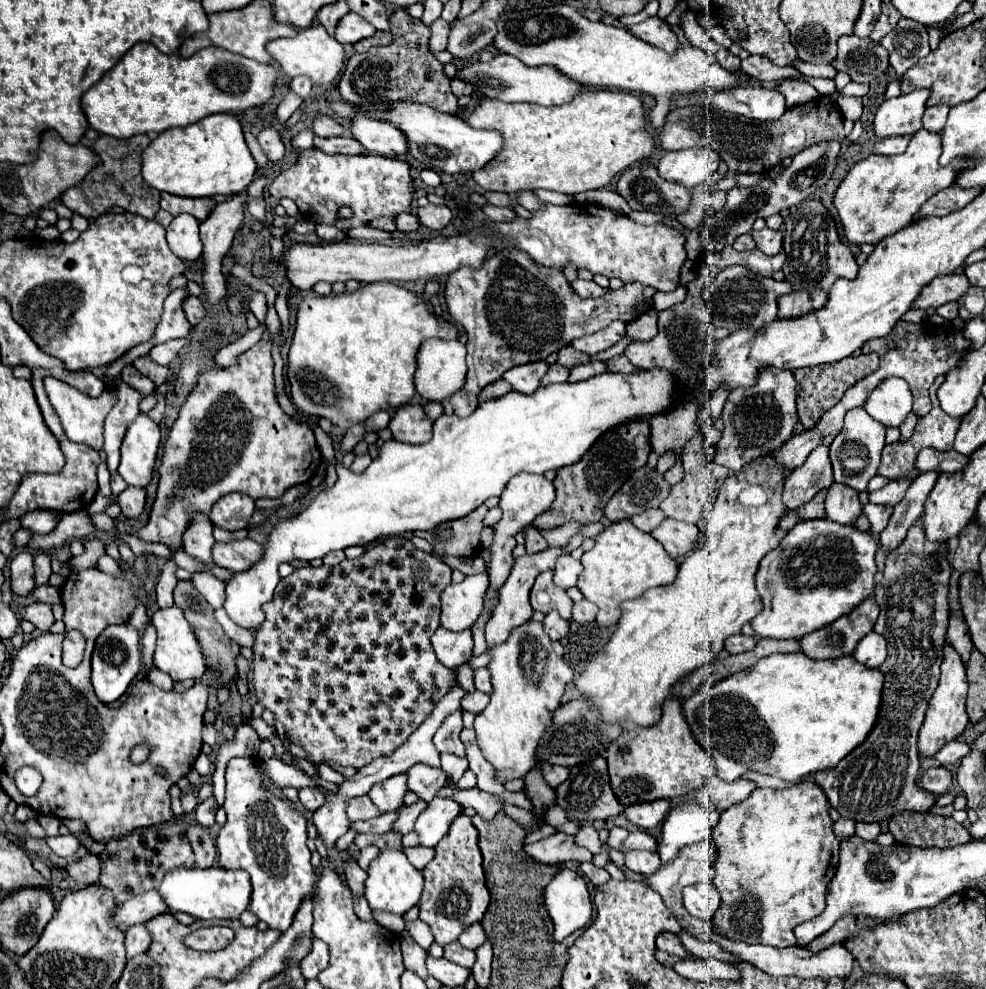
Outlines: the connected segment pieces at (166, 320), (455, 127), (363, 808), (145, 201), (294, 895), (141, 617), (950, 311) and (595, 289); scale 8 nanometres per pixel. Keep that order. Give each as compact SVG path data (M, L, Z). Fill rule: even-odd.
M175 289L171 291L171 295L165 299L165 307L161 313L161 319L155 327L153 333L153 343L165 343L169 339L179 339L179 337L187 337L191 325L185 321L185 315L181 311L181 301L187 297L187 289Z
M411 101L393 103L391 111L385 115L377 115L377 119L391 121L395 127L399 127L407 135L409 155L415 157L421 165L425 165L427 169L449 173L449 175L479 171L503 149L503 135L499 131L473 129L469 127L467 121L463 121L457 115L439 113L427 105L419 105Z
M357 797L357 799L351 799L347 803L347 817L349 821L359 821L359 819L373 819L377 817L379 811L377 807L369 801L369 797Z
M99 135L91 145L95 155L99 157L99 163L93 167L93 171L89 171L89 175L85 175L81 183L77 183L75 187L69 187L61 195L61 203L65 203L71 211L83 217L99 217L117 207L121 211L133 211L147 219L153 219L155 213L159 211L161 193L149 187L141 175L141 153L145 151L149 143L151 139L147 135L133 135L127 141L115 139L109 135ZM109 173L113 173L113 183L105 181L105 175Z
M231 759L225 779L227 793L223 809L227 811L227 823L217 835L219 861L229 871L243 869L249 873L253 887L249 911L271 929L287 931L299 905L313 895L317 885L317 873L307 847L307 819L299 809L279 797L271 797L263 789L261 765L255 759Z
M137 605L135 611L133 611L129 618L129 623L138 630L144 629L150 623L150 618L144 605Z
M951 301L951 303L945 303L941 307L937 307L937 313L947 319L947 321L955 321L959 317L959 303L957 301Z
M575 279L575 281L571 283L571 287L573 287L573 289L575 289L575 293L577 293L577 295L581 295L581 297L601 297L601 295L605 295L605 293L607 293L607 289L599 287L595 281Z

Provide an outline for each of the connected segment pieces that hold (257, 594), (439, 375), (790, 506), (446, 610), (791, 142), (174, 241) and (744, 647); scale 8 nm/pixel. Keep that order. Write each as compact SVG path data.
M641 369L635 375L601 373L579 383L557 383L541 387L531 395L511 391L501 399L481 403L469 417L441 415L435 421L435 433L431 441L423 445L409 445L395 439L385 441L379 449L379 455L363 473L353 473L351 469L339 465L337 481L333 487L323 489L299 515L291 519L281 519L273 527L263 543L263 555L251 567L251 571L231 573L231 579L225 587L225 611L237 625L245 629L257 629L265 619L263 605L273 599L273 591L281 581L277 571L281 563L289 563L293 559L309 563L313 559L323 559L329 551L347 549L351 545L365 547L379 539L413 533L417 529L429 531L445 521L461 519L479 505L483 505L485 499L501 495L513 475L521 471L545 473L549 469L573 465L607 429L635 417L651 417L655 413L663 413L673 405L675 395L675 383L665 369Z
M427 339L419 353L417 353L417 373L415 373L415 387L417 393L429 401L443 401L455 391L459 391L465 383L465 345L457 339Z
M821 445L809 455L809 459L801 467L797 467L797 471L791 471L785 477L783 503L787 511L795 511L797 507L805 505L815 497L817 491L827 489L831 483L833 471L829 461L829 447Z
M469 575L461 583L451 583L441 593L441 625L449 631L469 629L483 607L489 575Z
M819 95L817 99L805 103L805 105L797 105L797 107L789 107L781 119L777 121L769 121L769 123L761 123L761 121L753 121L753 119L745 119L745 117L735 117L733 113L725 113L719 111L711 105L691 105L691 107L681 107L675 111L669 111L665 127L659 135L659 145L667 151L675 151L675 149L685 149L685 147L711 147L713 151L717 151L721 155L721 159L727 163L729 169L739 171L739 173L767 173L769 169L773 169L783 157L793 157L795 153L803 151L809 145L815 143L823 143L823 141L843 141L845 133L843 133L843 115L839 113L835 101L827 95Z
M181 213L167 227L167 243L171 251L183 261L191 263L201 257L201 237L199 237L199 221L193 215Z
M731 635L725 639L725 651L729 653L743 653L743 651L751 651L755 647L755 637L747 637L747 635Z

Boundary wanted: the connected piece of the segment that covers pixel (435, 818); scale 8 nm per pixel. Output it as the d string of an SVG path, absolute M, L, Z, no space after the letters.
M435 797L413 825L413 831L419 835L419 845L435 847L441 841L441 837L449 831L449 825L459 815L459 811L461 805L453 799Z

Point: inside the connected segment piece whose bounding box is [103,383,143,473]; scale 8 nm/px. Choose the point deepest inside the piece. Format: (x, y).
(127, 408)

